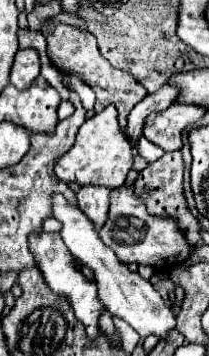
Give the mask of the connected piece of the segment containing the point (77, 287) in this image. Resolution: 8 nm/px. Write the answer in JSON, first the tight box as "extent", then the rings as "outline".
{"extent":[31,233,105,337],"outline":[[[39,233],[39,235],[31,235],[31,251],[37,259],[37,267],[39,271],[43,273],[47,285],[69,299],[73,311],[75,311],[75,317],[85,325],[87,333],[91,337],[95,337],[101,329],[99,329],[99,315],[105,311],[103,303],[99,303],[99,297],[97,297],[97,287],[95,287],[95,281],[89,281],[85,279],[85,275],[81,273],[81,269],[75,267],[73,263],[73,257],[69,253],[69,249],[65,247],[63,239],[59,233]]]}

